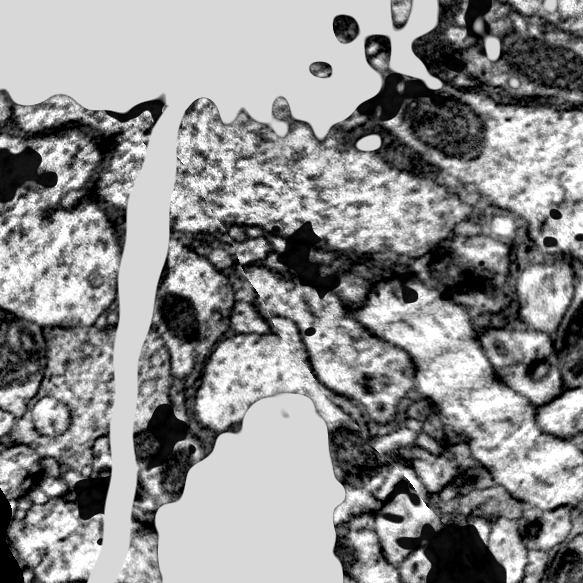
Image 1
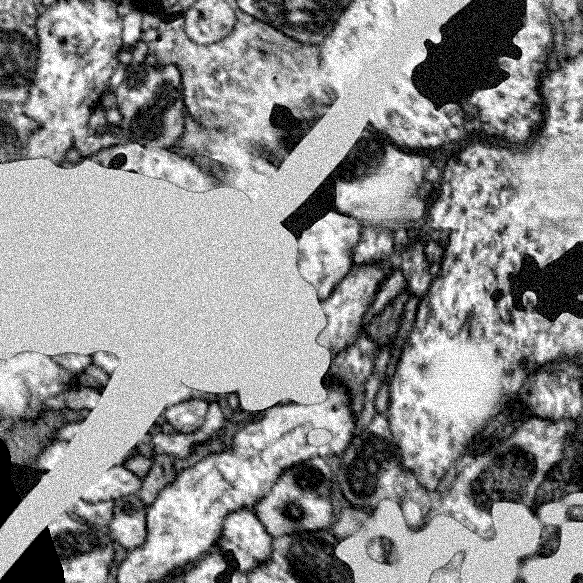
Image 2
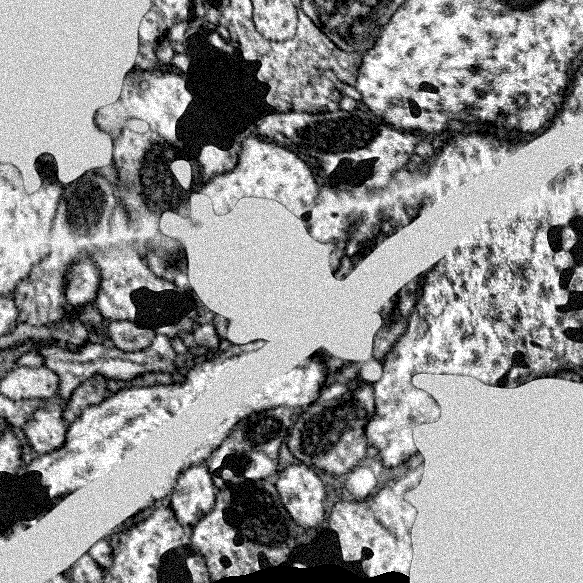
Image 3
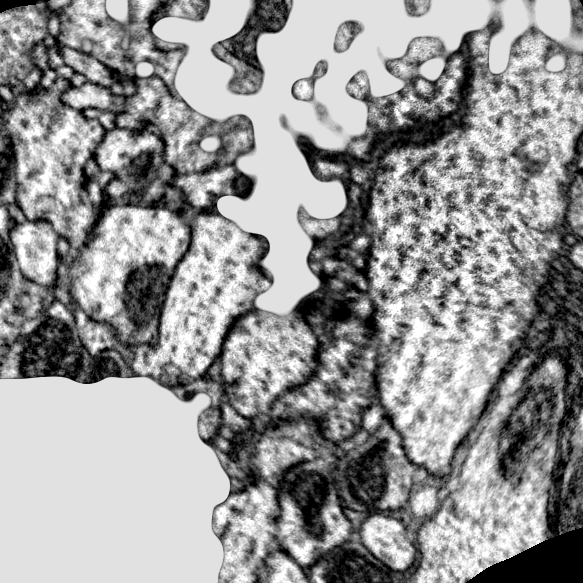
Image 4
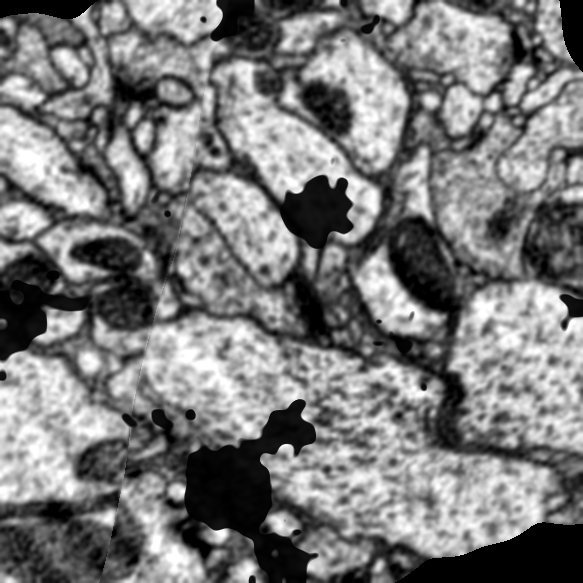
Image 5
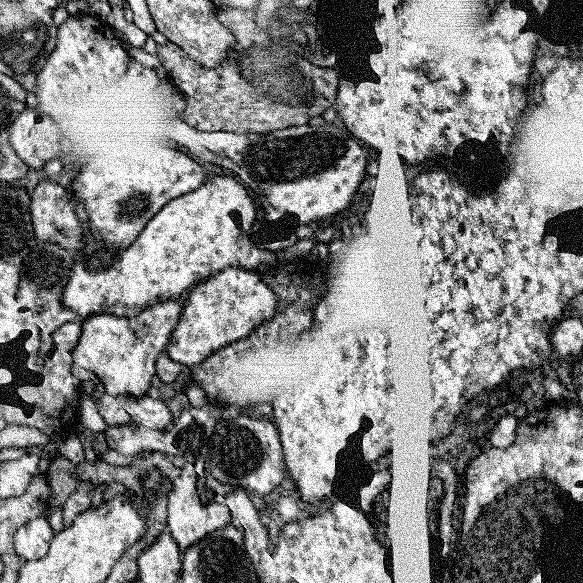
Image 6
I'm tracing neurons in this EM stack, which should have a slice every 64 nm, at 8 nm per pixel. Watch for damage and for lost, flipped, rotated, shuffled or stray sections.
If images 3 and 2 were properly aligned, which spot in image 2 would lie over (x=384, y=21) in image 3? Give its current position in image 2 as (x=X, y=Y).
(x=339, y=20)

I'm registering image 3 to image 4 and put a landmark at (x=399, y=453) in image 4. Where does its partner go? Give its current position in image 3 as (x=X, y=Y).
(x=356, y=431)

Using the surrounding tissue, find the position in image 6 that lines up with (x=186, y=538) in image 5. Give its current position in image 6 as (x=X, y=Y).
(x=560, y=435)

